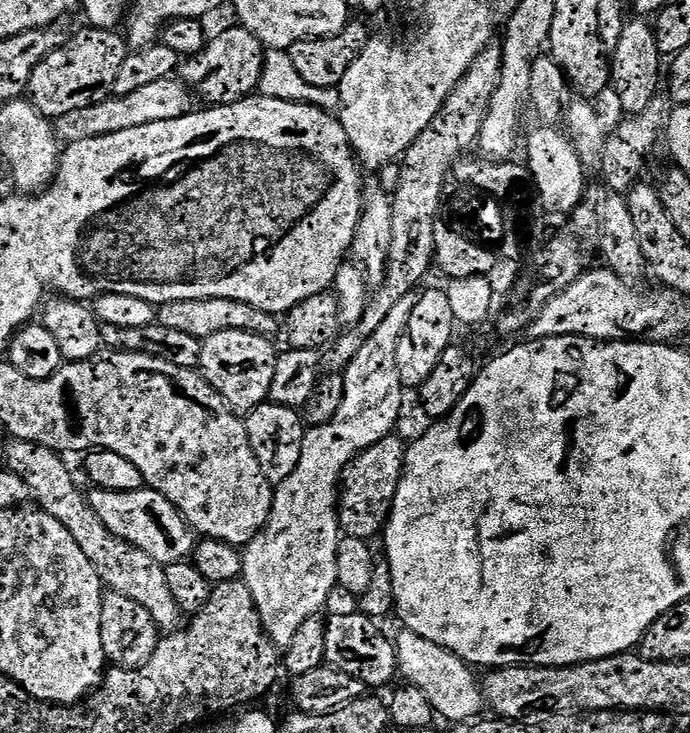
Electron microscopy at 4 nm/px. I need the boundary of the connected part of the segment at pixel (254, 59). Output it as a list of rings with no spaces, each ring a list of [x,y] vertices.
[[[233,26],[214,38],[205,41],[198,53],[185,57],[176,74],[179,81],[194,94],[195,92],[208,106],[230,105],[240,99],[247,99],[258,87],[263,72],[263,44],[252,32]]]

